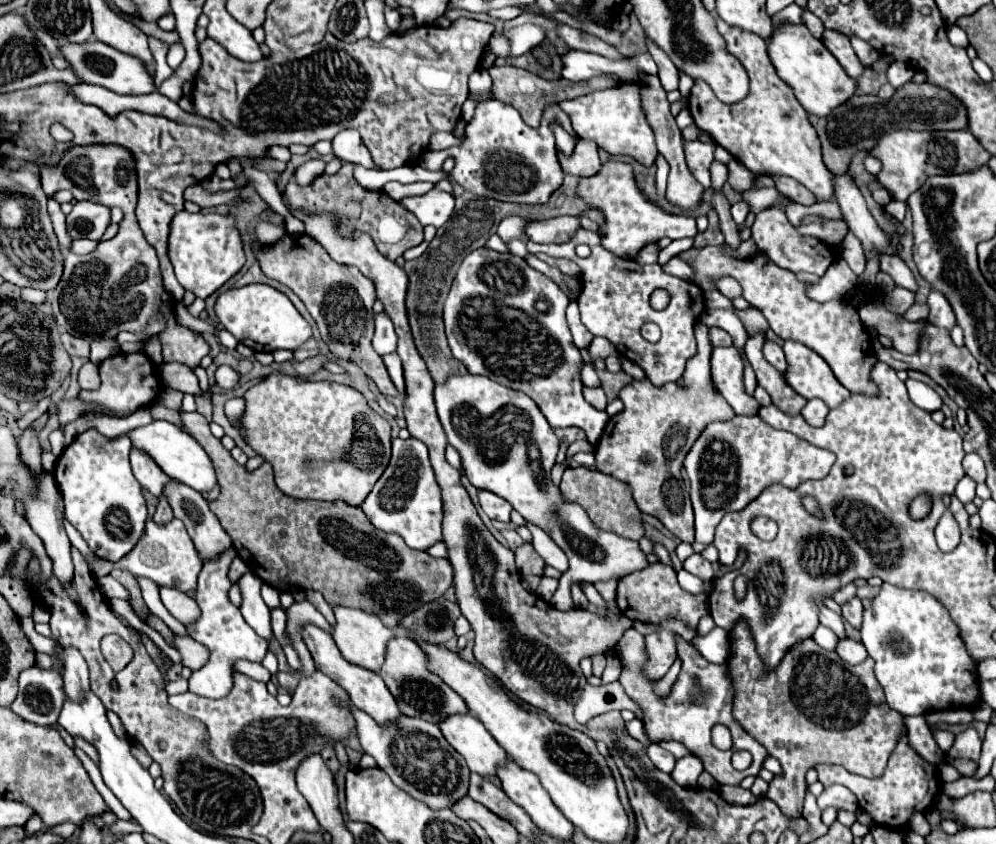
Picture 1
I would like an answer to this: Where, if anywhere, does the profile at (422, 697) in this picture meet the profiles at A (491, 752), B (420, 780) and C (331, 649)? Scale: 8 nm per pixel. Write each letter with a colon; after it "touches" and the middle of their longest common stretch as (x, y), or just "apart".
A: touches (451, 714)
B: touches (420, 718)
C: touches (390, 692)

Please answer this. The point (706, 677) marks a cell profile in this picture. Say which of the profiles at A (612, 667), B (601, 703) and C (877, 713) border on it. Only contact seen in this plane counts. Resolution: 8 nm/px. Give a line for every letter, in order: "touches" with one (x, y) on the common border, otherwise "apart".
A: touches (619, 661)
B: touches (631, 698)
C: touches (738, 721)

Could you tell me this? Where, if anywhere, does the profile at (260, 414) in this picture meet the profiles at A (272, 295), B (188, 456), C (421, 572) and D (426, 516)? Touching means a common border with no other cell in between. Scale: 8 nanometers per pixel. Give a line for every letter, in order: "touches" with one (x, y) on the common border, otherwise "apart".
A: apart
B: apart
C: touches (304, 498)
D: touches (380, 475)

